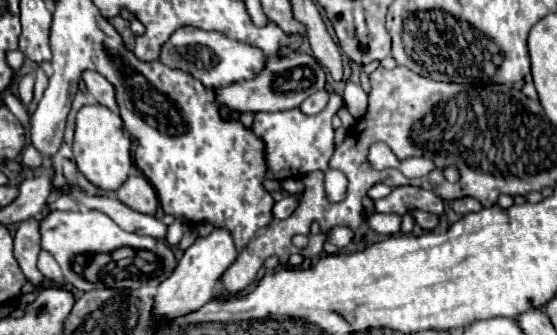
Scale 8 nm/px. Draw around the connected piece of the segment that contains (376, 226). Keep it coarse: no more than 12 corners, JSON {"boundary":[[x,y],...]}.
{"boundary":[[371,214],[375,232],[399,234],[399,214]]}

